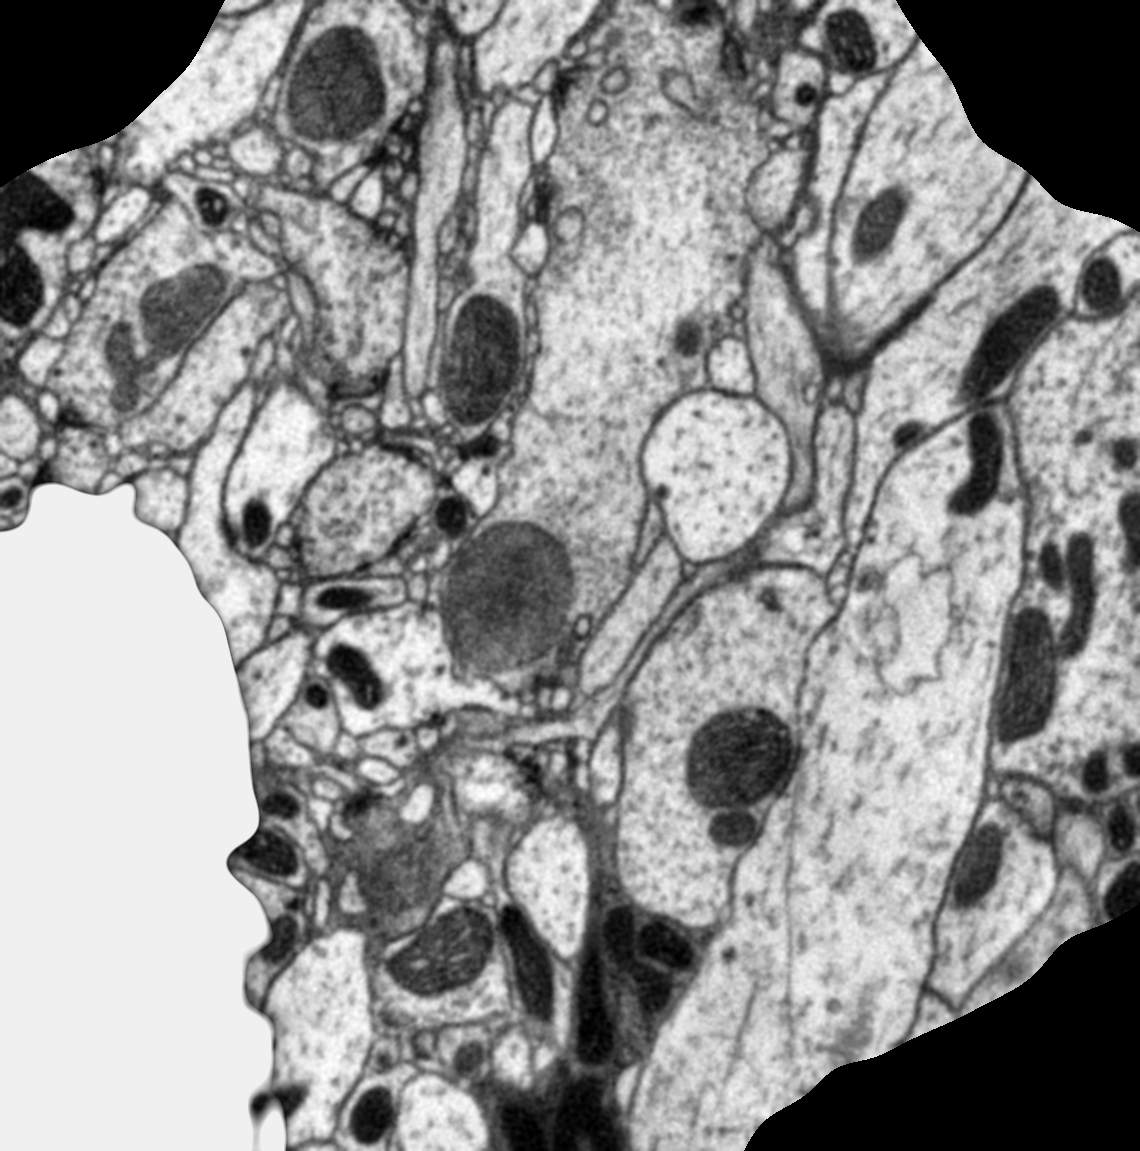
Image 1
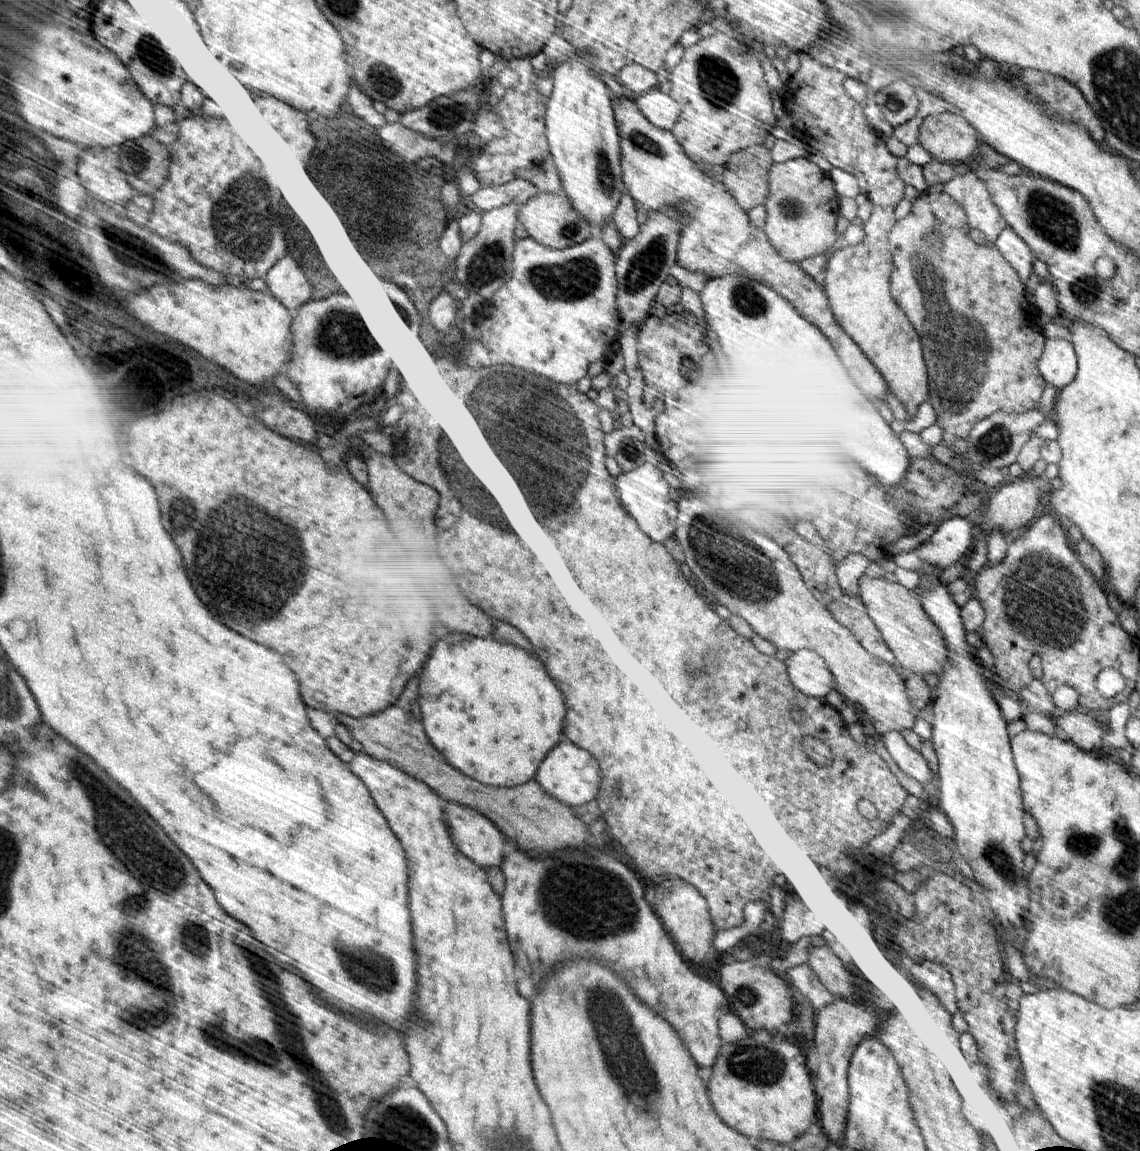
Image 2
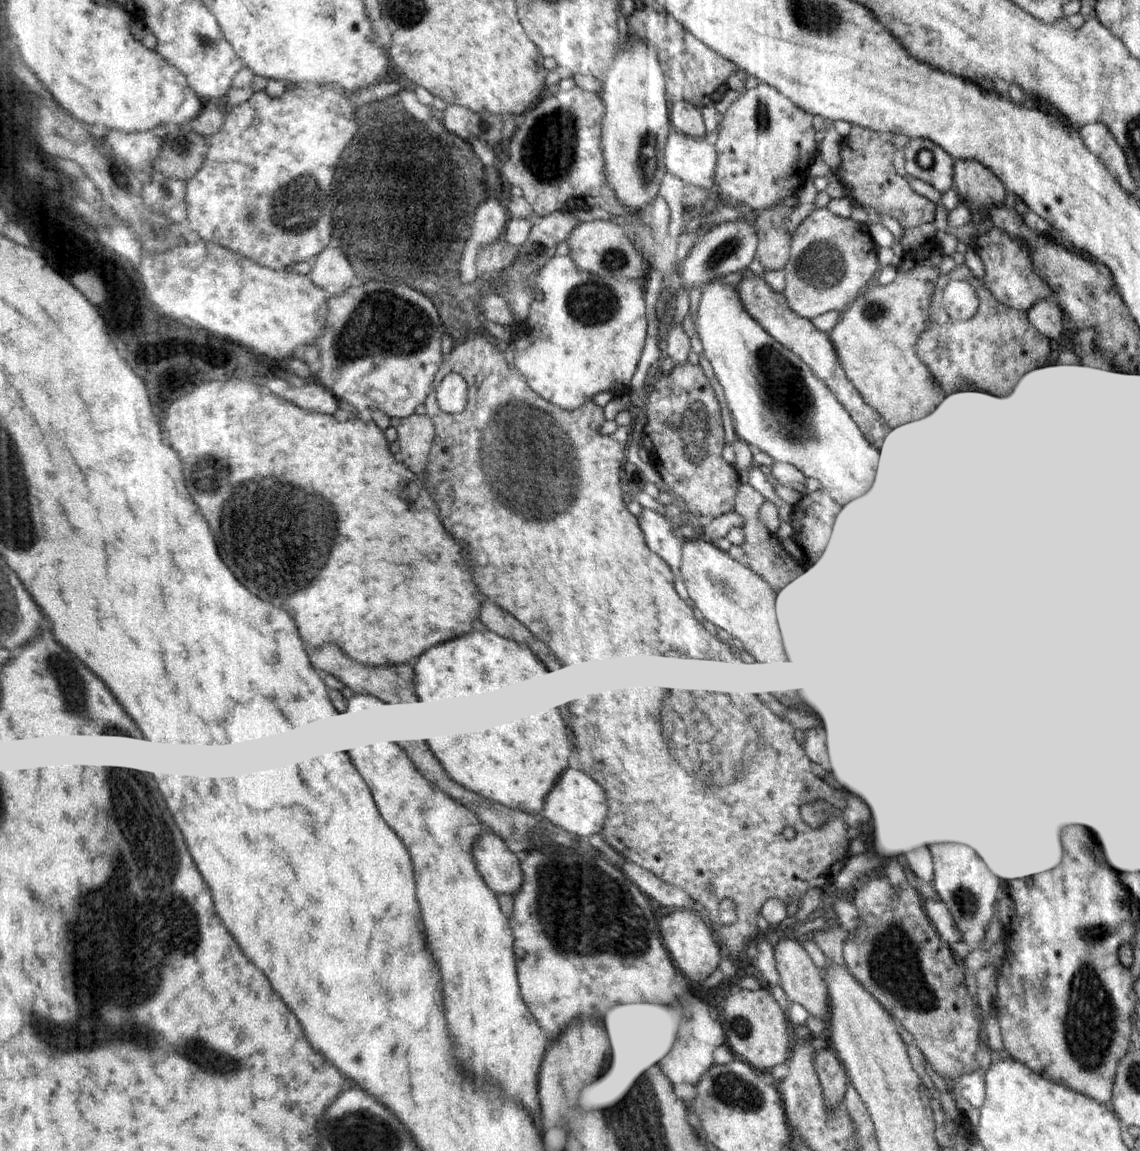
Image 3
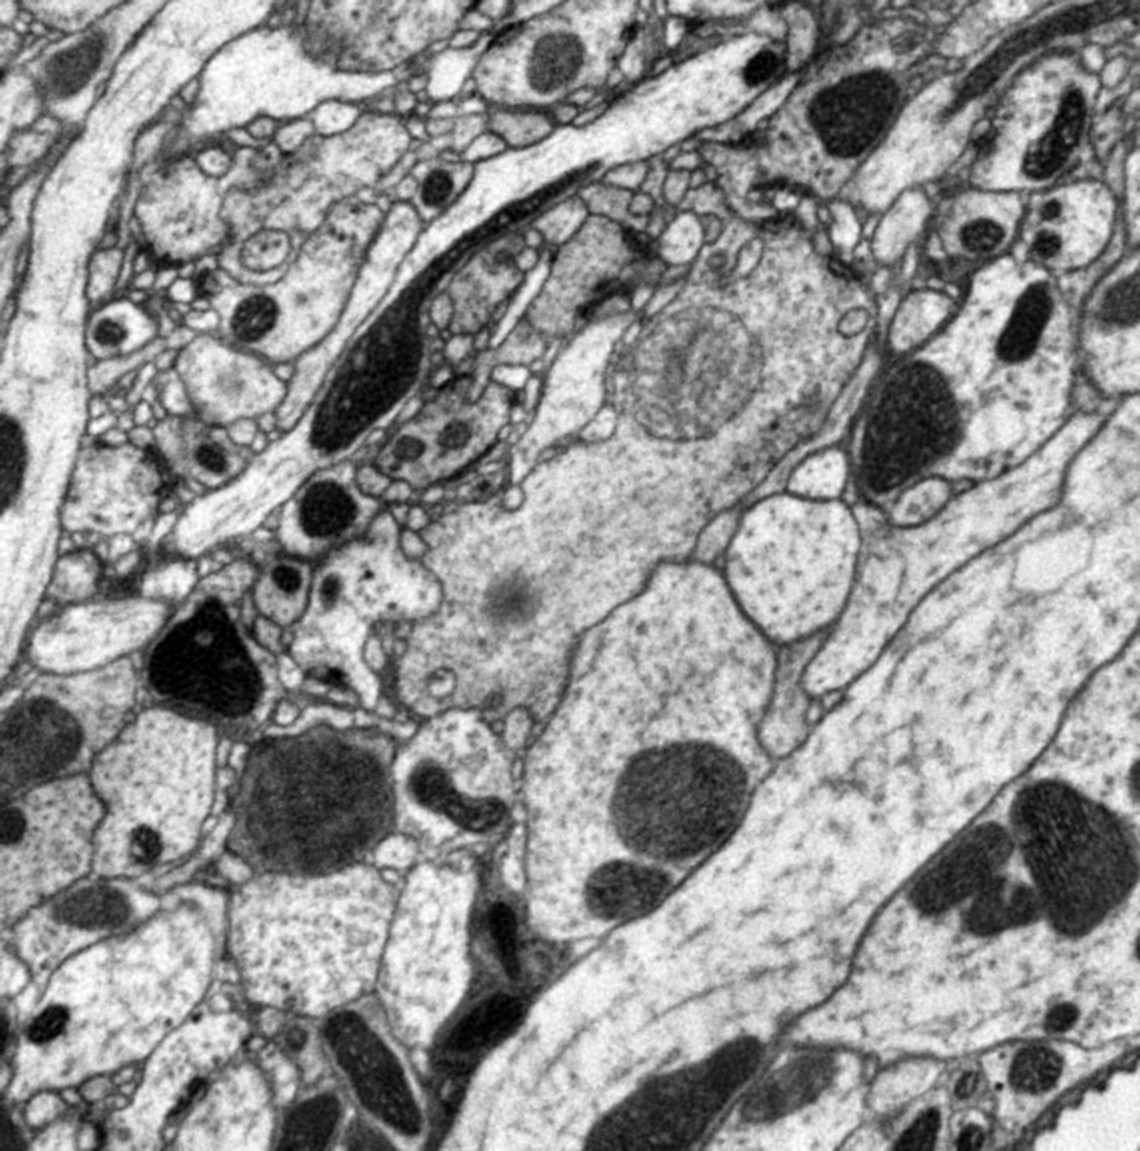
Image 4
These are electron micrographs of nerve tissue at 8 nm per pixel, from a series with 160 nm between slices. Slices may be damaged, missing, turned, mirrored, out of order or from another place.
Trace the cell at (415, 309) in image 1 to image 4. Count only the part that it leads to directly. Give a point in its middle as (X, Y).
(614, 201)

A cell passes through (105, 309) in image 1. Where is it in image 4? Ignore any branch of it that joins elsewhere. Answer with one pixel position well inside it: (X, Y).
(325, 170)

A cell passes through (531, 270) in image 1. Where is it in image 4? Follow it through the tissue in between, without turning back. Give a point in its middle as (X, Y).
(683, 235)

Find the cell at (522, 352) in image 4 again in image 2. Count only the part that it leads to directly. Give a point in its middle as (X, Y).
(816, 566)

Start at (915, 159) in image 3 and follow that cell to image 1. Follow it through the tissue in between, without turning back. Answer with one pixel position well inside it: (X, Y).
(6, 496)

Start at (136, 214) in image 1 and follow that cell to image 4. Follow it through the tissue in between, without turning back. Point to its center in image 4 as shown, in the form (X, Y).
(332, 115)

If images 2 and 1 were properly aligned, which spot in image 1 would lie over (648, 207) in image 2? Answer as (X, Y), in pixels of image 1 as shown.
(235, 636)

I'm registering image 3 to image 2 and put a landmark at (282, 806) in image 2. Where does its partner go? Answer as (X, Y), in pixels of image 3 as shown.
(287, 795)

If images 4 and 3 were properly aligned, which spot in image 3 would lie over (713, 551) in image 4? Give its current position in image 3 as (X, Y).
(516, 644)

